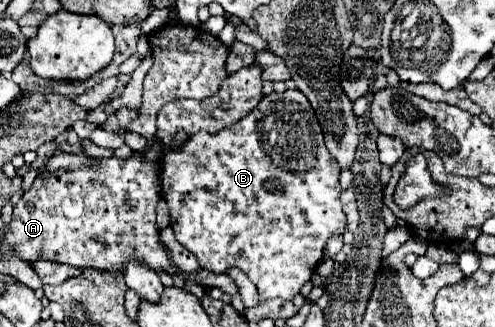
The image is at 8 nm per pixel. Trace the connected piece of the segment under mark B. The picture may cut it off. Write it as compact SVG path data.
M286 89L284 93L270 93L270 95L262 97L258 107L252 109L252 113L248 113L244 119L240 119L230 129L222 129L216 135L210 135L206 131L198 131L196 135L192 135L182 145L182 149L168 151L162 159L162 197L168 203L170 227L176 235L176 239L190 253L194 253L198 257L198 263L200 263L202 269L210 269L214 273L226 273L230 267L242 269L248 275L248 279L258 287L260 301L274 299L274 297L280 297L284 301L292 301L300 293L302 285L312 279L312 275L316 271L316 265L324 257L324 247L326 247L328 239L336 231L346 229L346 215L342 211L340 191L342 189L340 189L338 161L334 161L334 157L330 157L330 151L324 145L324 137L322 137L322 129L318 125L318 117L314 117L314 109L310 107L304 93L298 91L298 89Z

